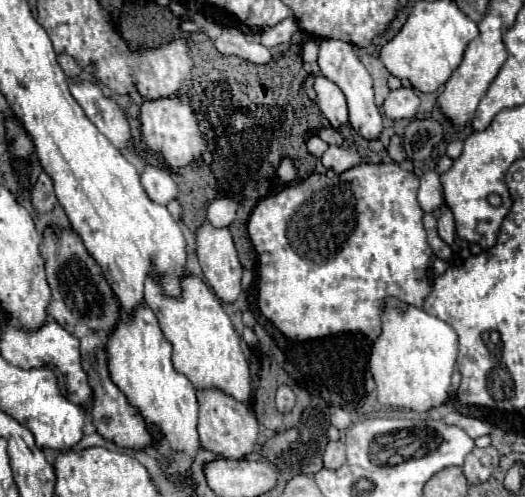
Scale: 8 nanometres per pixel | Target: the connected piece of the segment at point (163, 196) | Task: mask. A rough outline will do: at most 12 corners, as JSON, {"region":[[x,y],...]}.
{"region":[[145,163],[141,185],[149,199],[167,205],[177,183],[165,167]]}

